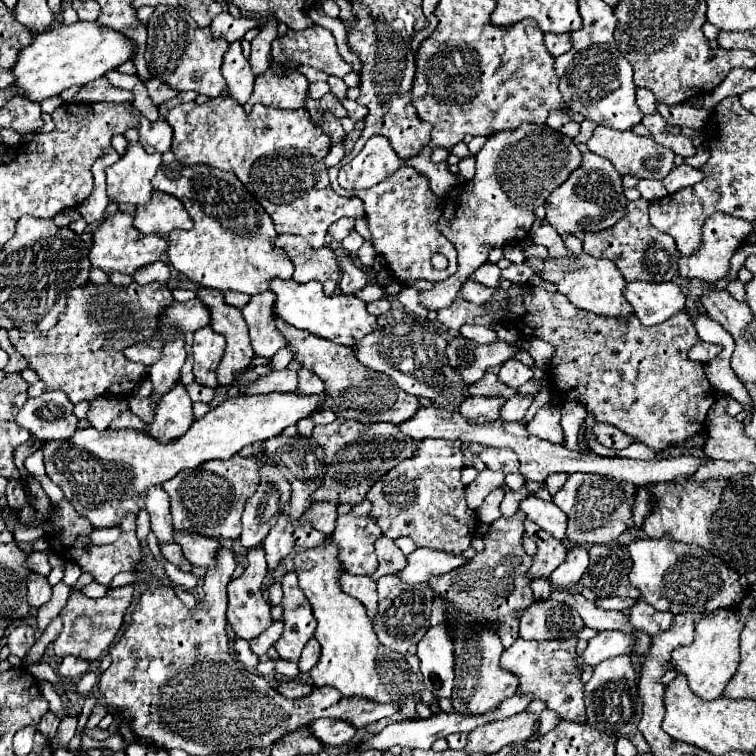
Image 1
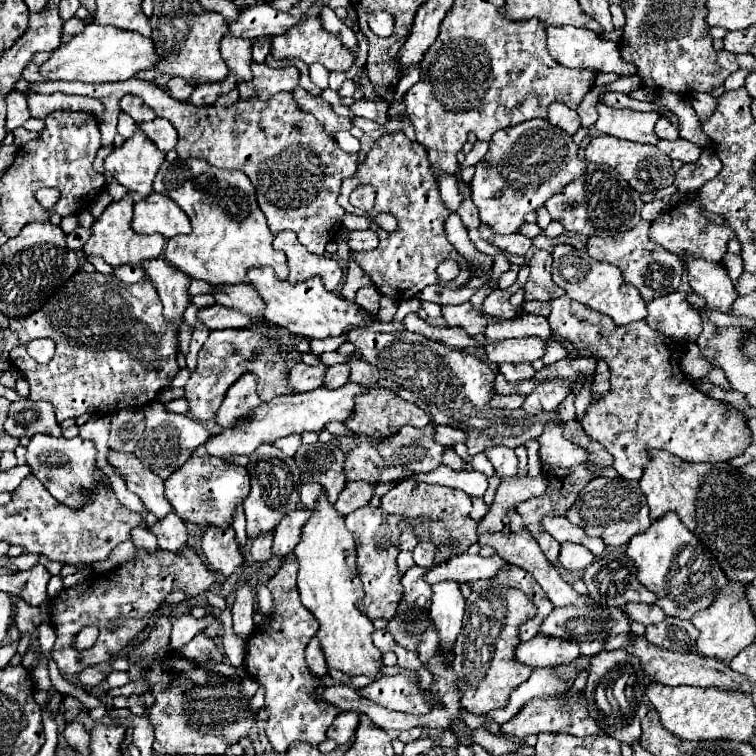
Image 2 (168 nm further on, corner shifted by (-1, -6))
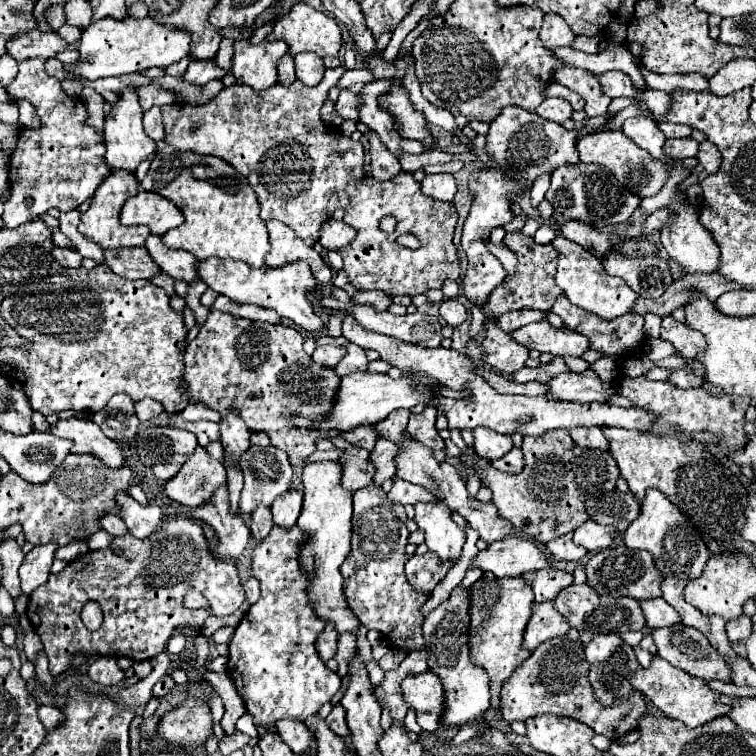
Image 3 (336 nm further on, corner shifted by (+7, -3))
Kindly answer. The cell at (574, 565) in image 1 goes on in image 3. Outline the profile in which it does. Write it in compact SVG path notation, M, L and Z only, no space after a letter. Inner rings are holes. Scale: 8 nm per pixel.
M572 533L562 535L562 537L558 537L558 539L552 539L552 541L548 543L548 549L550 549L550 553L552 553L558 561L580 561L580 559L584 559L584 555L588 553L584 547L574 545Z

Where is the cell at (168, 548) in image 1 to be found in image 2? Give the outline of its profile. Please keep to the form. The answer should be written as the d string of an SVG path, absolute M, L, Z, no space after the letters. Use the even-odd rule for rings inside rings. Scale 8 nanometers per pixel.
M134 528L132 530L132 540L138 548L144 548L144 550L158 550L158 544L156 544L156 536L152 536L152 532L148 532L146 528Z

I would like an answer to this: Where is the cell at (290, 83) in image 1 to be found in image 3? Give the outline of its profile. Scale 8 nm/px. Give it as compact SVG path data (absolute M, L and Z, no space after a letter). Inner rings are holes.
M236 41L232 59L236 83L250 85L256 91L276 85L276 63L286 51L288 45L284 45L284 41L262 41L256 45L250 41Z

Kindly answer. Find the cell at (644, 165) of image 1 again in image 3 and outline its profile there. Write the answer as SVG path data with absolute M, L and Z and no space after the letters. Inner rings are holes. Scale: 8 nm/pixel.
M604 131L604 133L594 133L586 135L578 141L578 153L582 163L598 163L608 167L616 179L634 195L638 197L650 197L660 191L660 187L666 181L664 165L656 159L652 159L644 149L640 149L630 137L626 137L622 131Z

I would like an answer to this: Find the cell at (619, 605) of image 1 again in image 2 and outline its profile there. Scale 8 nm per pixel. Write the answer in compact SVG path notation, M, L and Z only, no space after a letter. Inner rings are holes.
M624 604L624 614L630 618L630 620L636 620L644 626L648 624L656 624L656 622L662 622L666 618L666 614L656 606L656 604Z

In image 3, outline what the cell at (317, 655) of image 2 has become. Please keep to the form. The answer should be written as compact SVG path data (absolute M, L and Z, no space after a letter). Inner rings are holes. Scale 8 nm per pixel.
M326 625L324 633L318 637L316 649L318 649L322 661L328 661L336 655L336 651L338 651L338 633L336 633L336 629L332 629L332 625Z

